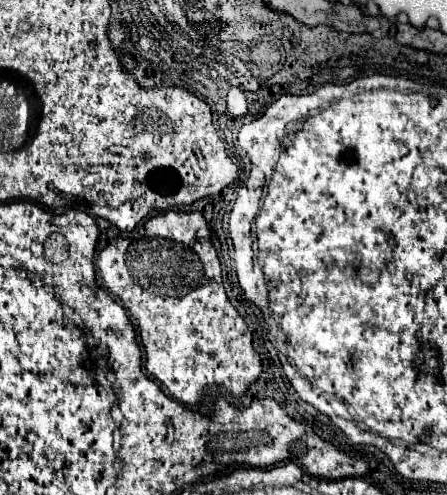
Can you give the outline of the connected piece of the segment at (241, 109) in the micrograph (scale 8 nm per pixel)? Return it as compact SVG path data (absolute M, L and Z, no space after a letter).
M231 88L227 94L227 112L233 118L241 118L247 114L247 98L239 88Z

